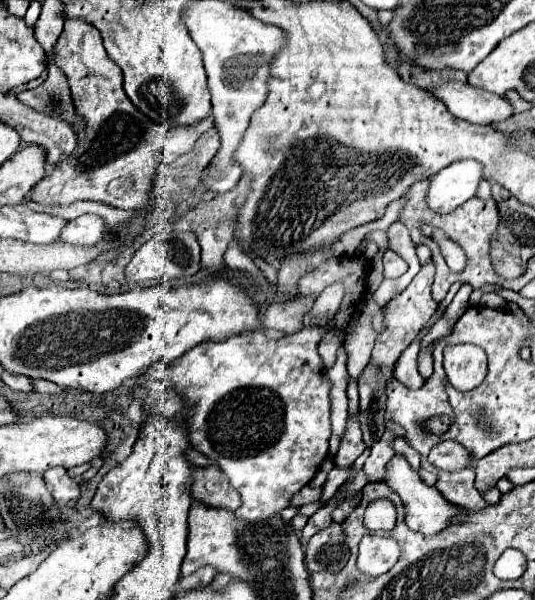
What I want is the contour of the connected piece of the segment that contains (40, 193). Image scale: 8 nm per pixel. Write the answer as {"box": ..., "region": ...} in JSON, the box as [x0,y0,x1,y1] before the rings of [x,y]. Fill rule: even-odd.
{"box":[26,19,212,239],"region":[[[80,19],[66,21],[64,31],[54,45],[54,65],[58,65],[58,69],[66,75],[76,115],[84,119],[86,127],[76,133],[78,145],[74,153],[66,161],[58,163],[52,173],[48,171],[44,179],[38,181],[38,185],[34,185],[30,191],[30,201],[26,201],[26,205],[34,211],[46,211],[50,215],[68,219],[76,219],[84,213],[94,213],[106,221],[109,229],[117,231],[124,239],[127,233],[123,233],[123,226],[126,230],[138,213],[136,209],[146,207],[146,201],[150,201],[150,185],[158,165],[172,163],[180,155],[192,151],[194,141],[212,127],[212,117],[202,119],[192,127],[176,127],[170,131],[150,121],[126,97],[122,89],[122,71],[108,59],[98,29]],[[102,203],[126,211],[114,211]]]}

